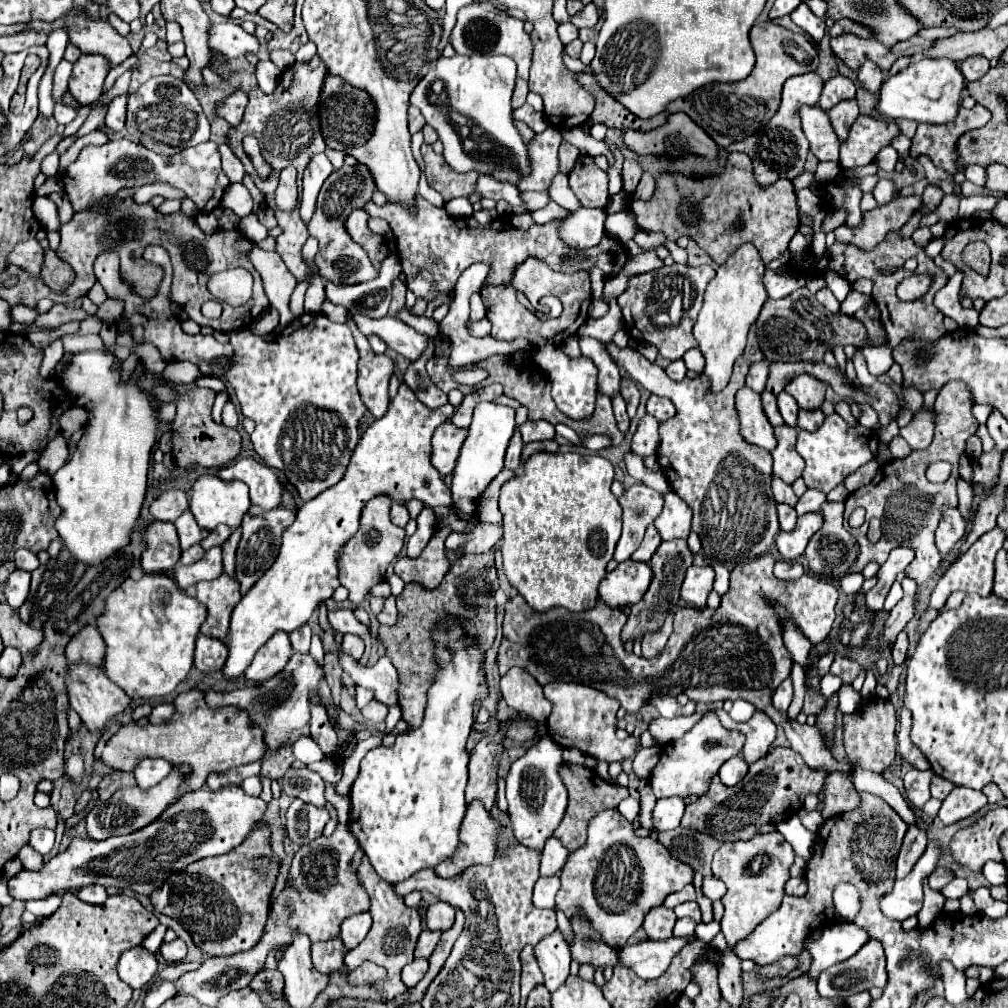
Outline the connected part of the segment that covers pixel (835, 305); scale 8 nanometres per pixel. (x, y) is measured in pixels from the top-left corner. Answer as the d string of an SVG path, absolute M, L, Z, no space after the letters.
M824 288L824 290L816 292L816 300L818 300L824 308L827 308L833 314L840 311L840 303L836 300L834 294L830 292L830 288Z

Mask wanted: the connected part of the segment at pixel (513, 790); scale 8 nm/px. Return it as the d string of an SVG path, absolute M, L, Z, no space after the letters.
M544 736L522 758L512 762L506 776L506 800L514 836L520 844L538 852L542 852L546 840L554 834L568 804L568 792L558 776L560 762L564 762L562 748L550 736Z

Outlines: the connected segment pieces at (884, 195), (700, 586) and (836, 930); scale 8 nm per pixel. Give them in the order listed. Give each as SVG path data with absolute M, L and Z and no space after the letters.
M878 180L872 194L874 194L876 202L882 206L882 204L888 204L892 200L892 196L896 194L896 188L894 188L894 184L890 180Z
M690 566L682 582L682 600L698 608L704 608L706 598L712 590L712 584L714 584L712 566Z
M834 924L824 928L818 940L804 938L804 950L808 950L812 956L812 966L808 974L816 980L822 970L854 956L868 940L868 930L856 924Z

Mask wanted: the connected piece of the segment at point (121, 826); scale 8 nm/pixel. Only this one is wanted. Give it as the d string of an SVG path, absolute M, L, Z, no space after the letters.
M174 766L172 774L164 778L164 782L158 782L152 786L152 790L140 790L138 786L132 788L120 788L112 794L112 798L98 802L86 816L86 828L88 836L92 840L106 840L108 836L120 836L120 834L132 834L148 824L152 824L164 808L168 808L176 798L180 798L180 790L184 786L184 774L188 774L188 766Z

